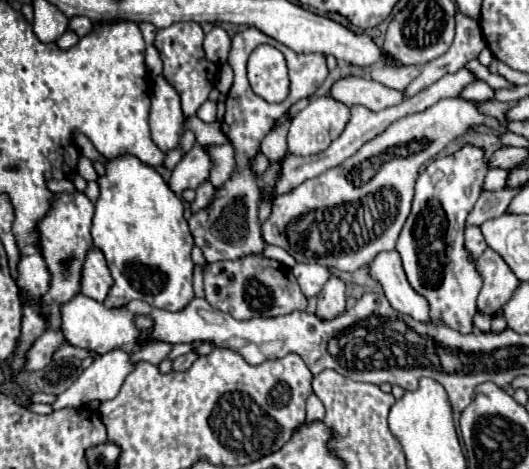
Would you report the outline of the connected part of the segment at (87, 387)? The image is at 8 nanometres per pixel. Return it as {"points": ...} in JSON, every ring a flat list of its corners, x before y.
{"points":[[110,351,94,359,94,363,84,369,84,373,72,383,68,391,56,397,52,409,64,407,80,407,90,401,110,401,118,395,126,375,132,371,134,363,128,361,128,353]]}

